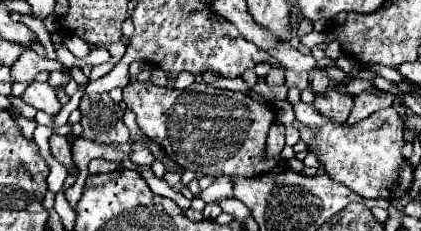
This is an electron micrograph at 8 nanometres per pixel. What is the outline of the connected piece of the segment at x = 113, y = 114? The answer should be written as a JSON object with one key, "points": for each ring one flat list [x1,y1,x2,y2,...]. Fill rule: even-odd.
{"points":[[84,95,80,111,84,139,106,145,130,141,130,131,122,121,122,111,108,95]]}

